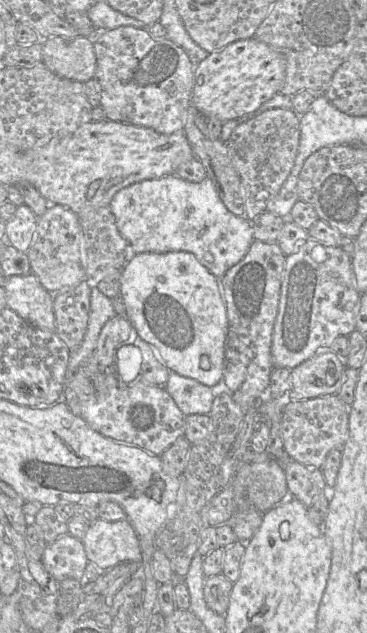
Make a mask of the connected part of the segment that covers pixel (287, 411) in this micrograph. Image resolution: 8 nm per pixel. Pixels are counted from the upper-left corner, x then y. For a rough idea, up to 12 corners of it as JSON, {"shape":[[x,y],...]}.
{"shape":[[336,394],[286,401],[288,459],[320,469],[349,438],[351,405]]}

